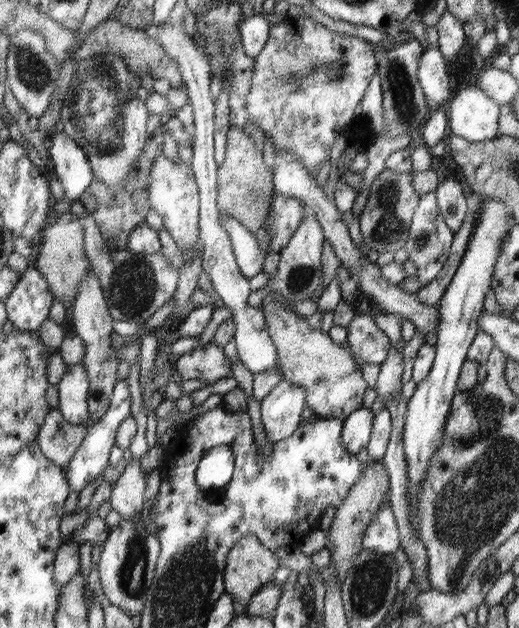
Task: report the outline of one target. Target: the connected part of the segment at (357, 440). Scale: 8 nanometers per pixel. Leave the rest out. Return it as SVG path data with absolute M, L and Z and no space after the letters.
M361 408L344 419L342 440L351 453L363 456L371 437L373 418L369 408Z

